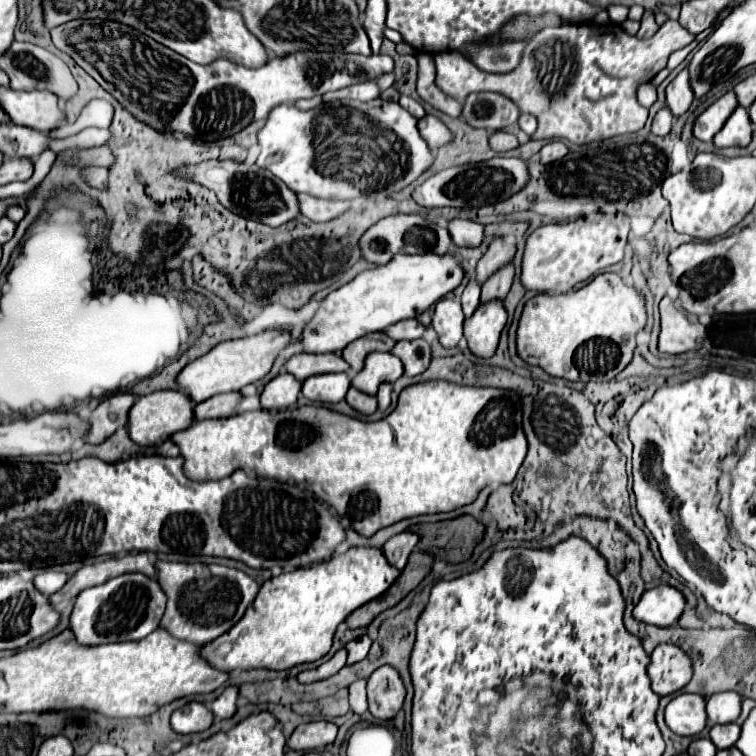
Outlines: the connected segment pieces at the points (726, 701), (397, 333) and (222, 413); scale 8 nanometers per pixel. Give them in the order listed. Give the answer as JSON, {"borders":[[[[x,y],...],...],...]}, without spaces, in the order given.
{"borders":[[[[719,692],[706,701],[707,724],[731,724],[741,714],[741,696],[737,692]]],[[[411,318],[411,320],[401,320],[401,322],[393,324],[393,328],[385,328],[383,332],[389,338],[393,338],[395,342],[399,342],[399,340],[415,340],[415,338],[421,338],[423,332],[425,332],[425,328],[415,318]]],[[[225,392],[221,396],[211,396],[209,400],[201,402],[195,406],[195,418],[205,420],[205,418],[227,418],[235,414],[237,406],[241,404],[243,396],[241,392]]]]}

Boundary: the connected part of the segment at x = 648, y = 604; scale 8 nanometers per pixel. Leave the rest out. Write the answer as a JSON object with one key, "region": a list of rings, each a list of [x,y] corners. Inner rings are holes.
{"region":[[[657,586],[645,590],[633,616],[653,626],[673,626],[685,608],[685,596],[673,586]]]}

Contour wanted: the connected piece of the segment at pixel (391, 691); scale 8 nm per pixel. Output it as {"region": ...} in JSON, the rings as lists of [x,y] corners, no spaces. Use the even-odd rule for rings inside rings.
{"region":[[[391,666],[377,668],[367,680],[369,712],[377,720],[391,720],[403,706],[405,686]]]}

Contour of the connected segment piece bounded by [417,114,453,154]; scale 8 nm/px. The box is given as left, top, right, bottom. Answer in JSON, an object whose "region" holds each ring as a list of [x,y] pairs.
{"region":[[[431,114],[423,116],[423,118],[417,122],[417,128],[419,128],[421,136],[425,138],[425,142],[429,144],[429,148],[431,148],[433,154],[435,154],[441,146],[445,146],[445,144],[449,144],[449,142],[453,140],[453,134],[449,132],[449,128],[447,128],[439,118],[435,118],[435,116],[431,116]]]}

